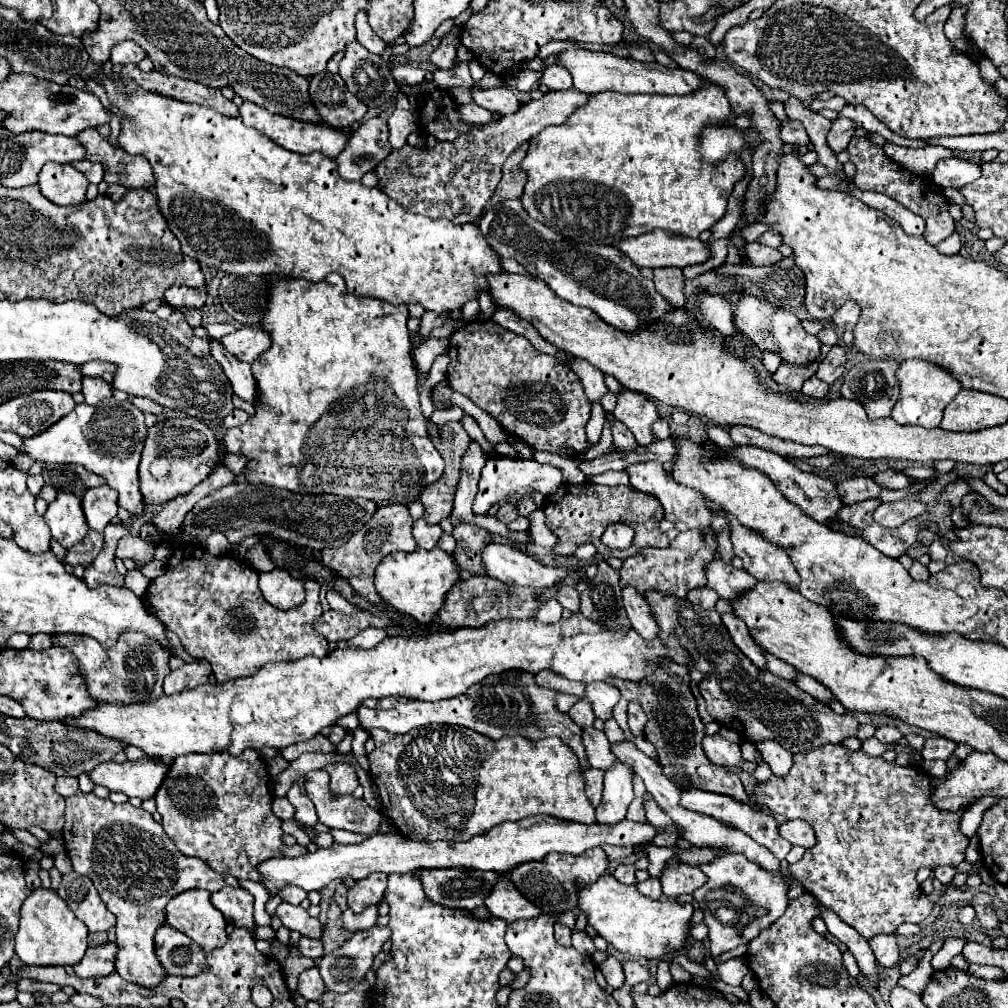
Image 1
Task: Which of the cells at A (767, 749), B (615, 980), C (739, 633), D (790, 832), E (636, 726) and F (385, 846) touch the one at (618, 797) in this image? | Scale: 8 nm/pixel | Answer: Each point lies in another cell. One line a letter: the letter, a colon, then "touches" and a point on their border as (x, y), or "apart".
A: apart
B: apart
C: apart
D: apart
E: apart
F: touches (609, 824)

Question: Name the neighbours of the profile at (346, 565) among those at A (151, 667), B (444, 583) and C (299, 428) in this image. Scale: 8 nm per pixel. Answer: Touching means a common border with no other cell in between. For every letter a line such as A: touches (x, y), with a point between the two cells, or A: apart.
A: apart
B: touches (378, 565)
C: touches (393, 503)

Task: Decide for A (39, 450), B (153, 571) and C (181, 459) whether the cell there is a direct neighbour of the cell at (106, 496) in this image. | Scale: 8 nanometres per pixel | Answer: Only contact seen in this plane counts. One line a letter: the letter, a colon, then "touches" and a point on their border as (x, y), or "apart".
A: touches (116, 491)
B: apart
C: apart

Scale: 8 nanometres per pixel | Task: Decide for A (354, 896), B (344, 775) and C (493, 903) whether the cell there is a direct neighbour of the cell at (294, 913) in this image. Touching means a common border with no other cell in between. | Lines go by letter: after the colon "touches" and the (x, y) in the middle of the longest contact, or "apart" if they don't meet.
A: apart
B: apart
C: apart

